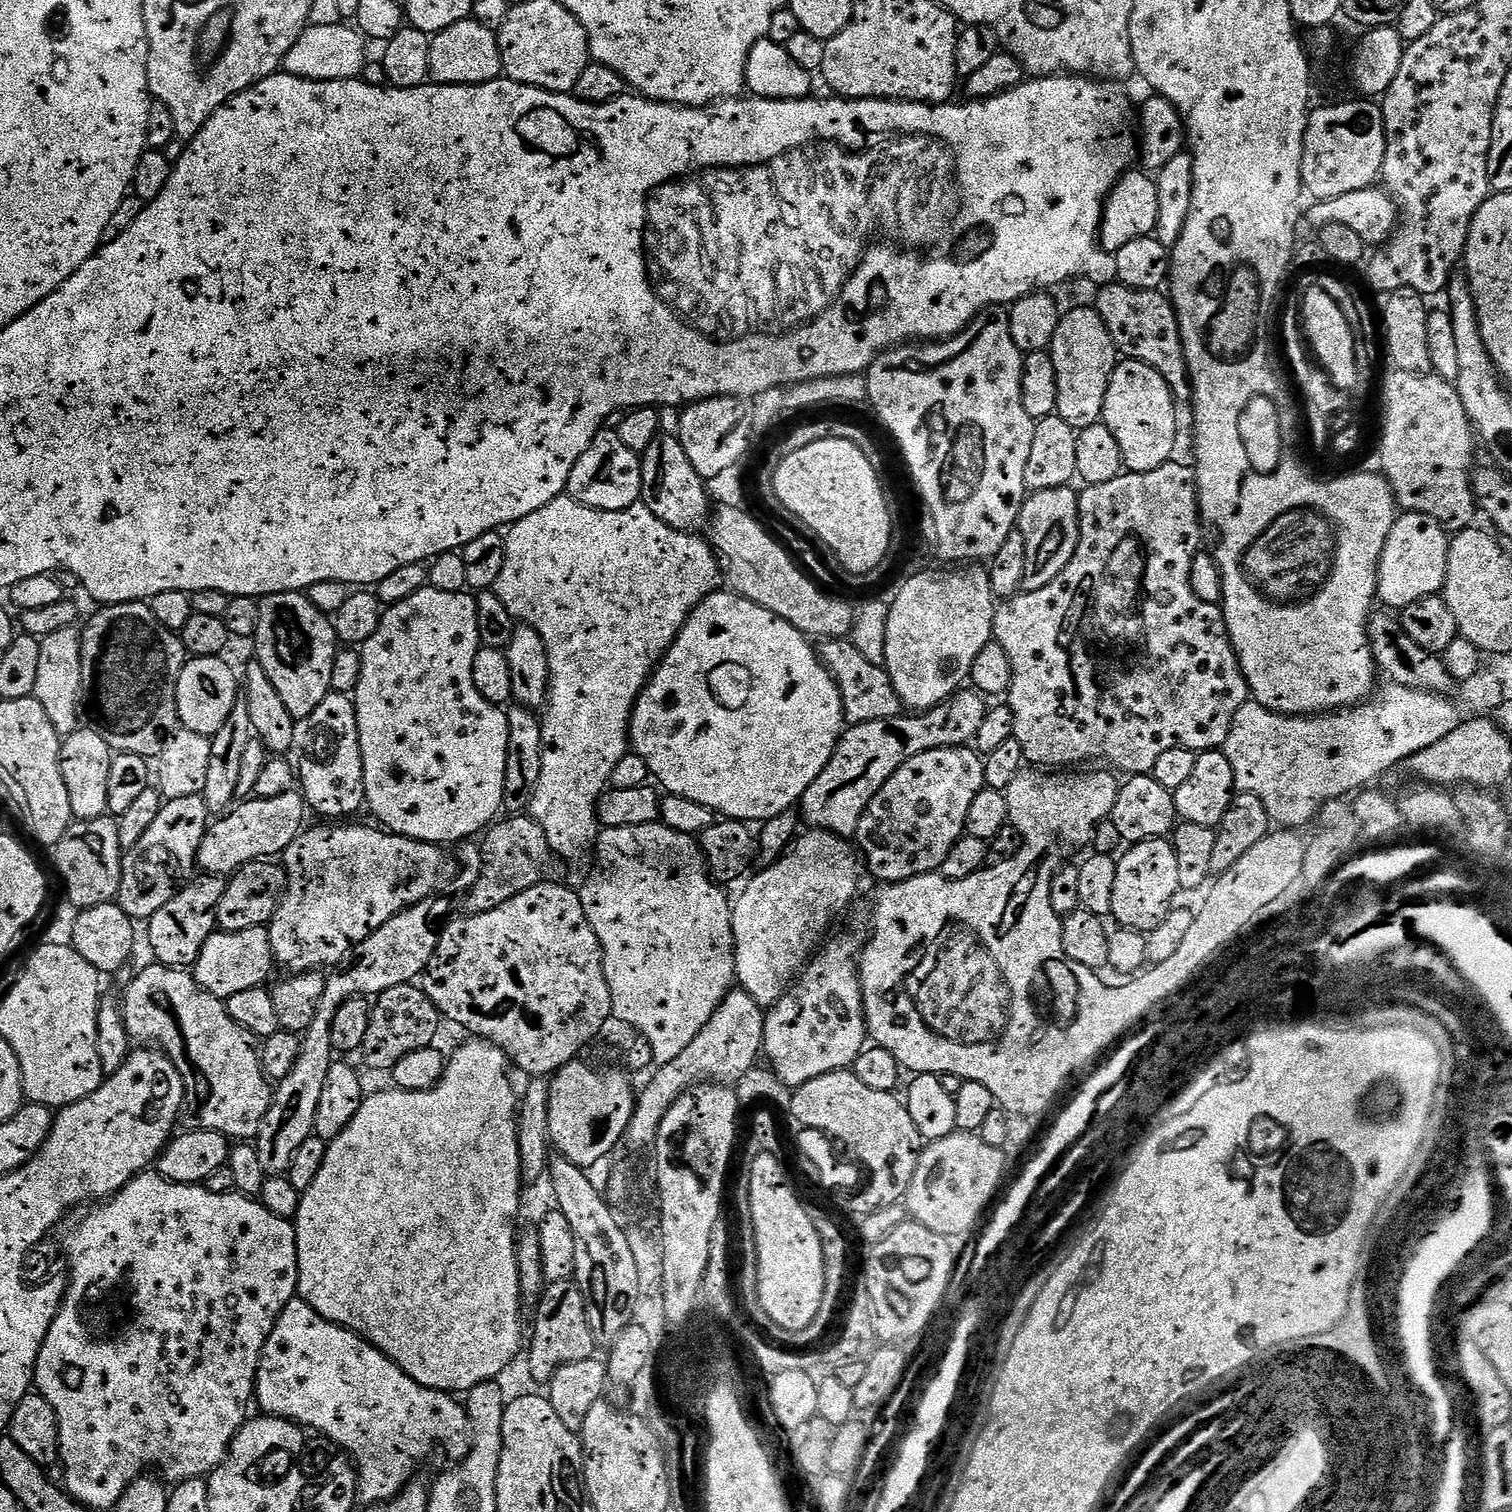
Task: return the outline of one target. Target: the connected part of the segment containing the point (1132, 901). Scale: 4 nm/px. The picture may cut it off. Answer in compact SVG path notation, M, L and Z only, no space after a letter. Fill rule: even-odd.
M1168 838L1143 840L1127 849L1124 857L1116 860L1114 874L1114 896L1111 919L1122 928L1133 928L1150 933L1162 918L1174 907L1172 900L1181 891L1178 878L1178 858Z

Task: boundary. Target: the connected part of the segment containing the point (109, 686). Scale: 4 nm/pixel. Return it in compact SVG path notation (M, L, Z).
M137 602L135 604L110 604L99 609L100 613L89 622L83 625L82 639L84 642L84 667L90 670L90 684L96 687L96 708L100 711L99 727L102 729L104 737L108 739L108 745L117 753L129 752L135 756L145 758L159 757L164 751L165 744L173 736L173 733L181 727L180 717L176 715L176 683L180 677L180 671L186 663L186 649L183 639L177 633L169 630L166 626L162 626L162 622L158 622L158 618L154 618L151 607L147 603Z

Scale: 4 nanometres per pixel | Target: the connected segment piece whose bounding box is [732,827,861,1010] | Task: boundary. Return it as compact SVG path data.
M813 827L808 831L812 832L796 836L794 843L776 864L769 868L761 867L757 876L745 886L744 893L737 900L735 897L732 904L736 980L739 987L748 992L750 998L754 998L754 1002L758 1002L758 1006L765 1010L773 1008L782 999L785 989L812 959L821 941L829 935L828 927L831 926L832 919L855 898L856 887L860 884L861 865L853 845L845 837L822 828Z

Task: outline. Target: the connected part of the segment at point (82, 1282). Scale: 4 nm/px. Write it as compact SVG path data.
M145 1170L139 1176L133 1176L131 1182L119 1192L112 1193L111 1196L101 1199L99 1203L85 1214L81 1220L75 1221L76 1231L71 1235L68 1246L68 1253L72 1256L72 1264L75 1266L74 1286L70 1293L63 1298L63 1302L57 1307L55 1318L51 1322L50 1330L44 1339L44 1345L40 1347L38 1354L38 1362L36 1363L35 1387L38 1389L39 1395L46 1398L46 1402L50 1402L50 1406L54 1406L56 1417L58 1418L58 1426L60 1427L60 1458L59 1463L64 1464L64 1480L63 1487L69 1496L78 1504L83 1504L85 1509L92 1508L108 1508L115 1509L116 1503L122 1498L122 1494L130 1486L130 1482L134 1482L140 1476L145 1475L152 1467L156 1467L155 1471L159 1473L165 1481L179 1482L181 1480L199 1480L207 1477L228 1455L228 1447L232 1444L237 1430L239 1430L249 1419L248 1403L251 1405L254 1400L256 1390L256 1371L260 1365L260 1355L266 1346L266 1338L270 1338L270 1330L278 1322L278 1318L282 1314L282 1310L294 1299L297 1299L298 1289L300 1286L300 1275L298 1274L298 1250L296 1249L296 1226L291 1219L279 1216L271 1212L267 1206L259 1199L244 1195L243 1192L231 1191L226 1193L212 1193L205 1186L198 1184L176 1184L173 1180L167 1180L156 1170Z

